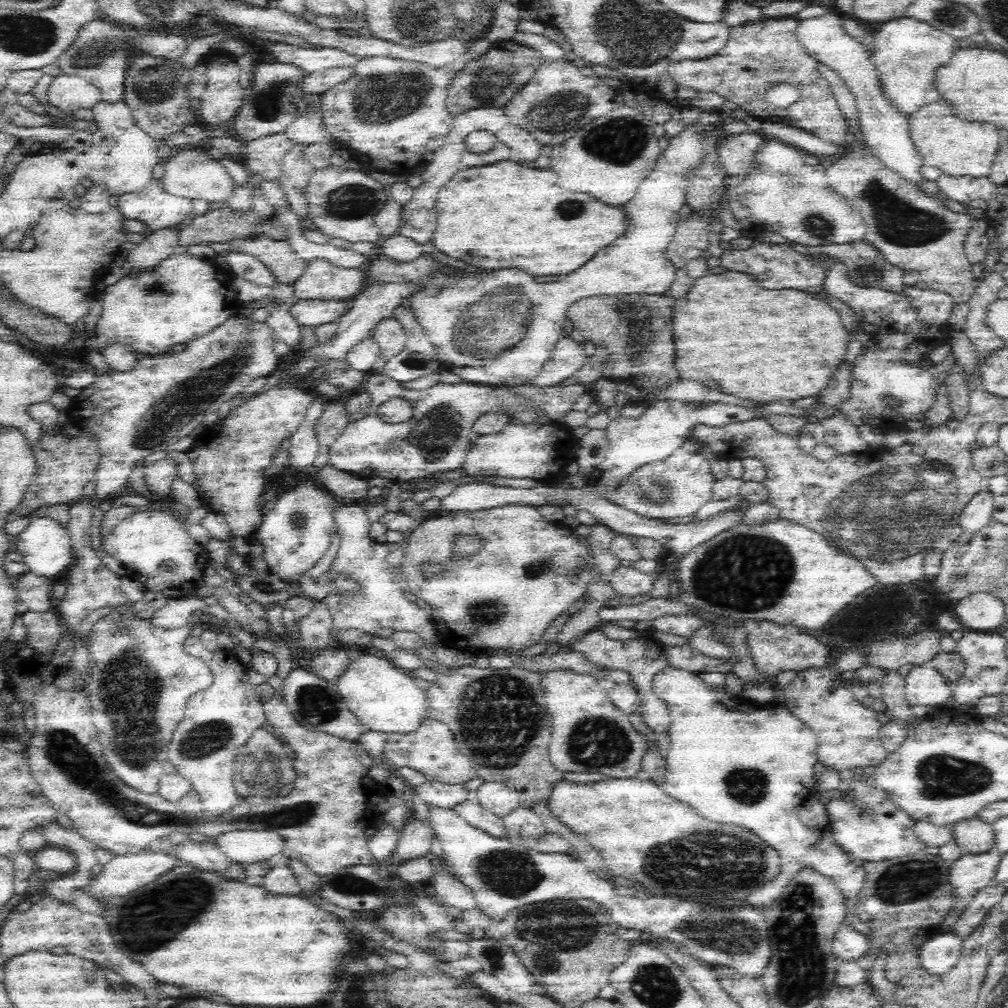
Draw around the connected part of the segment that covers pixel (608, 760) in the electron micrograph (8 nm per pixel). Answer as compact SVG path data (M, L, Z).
M555 669L539 673L545 696L546 710L551 719L549 760L562 772L600 772L604 778L629 779L640 772L648 745L648 737L636 731L627 715L609 699L607 687L589 674L570 669Z

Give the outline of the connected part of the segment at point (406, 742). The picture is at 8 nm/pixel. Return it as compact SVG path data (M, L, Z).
M424 719L411 733L392 733L386 736L384 744L385 763L389 769L408 767L421 772L427 781L444 784L464 785L477 778L476 769L468 757L458 749L450 728L442 721Z

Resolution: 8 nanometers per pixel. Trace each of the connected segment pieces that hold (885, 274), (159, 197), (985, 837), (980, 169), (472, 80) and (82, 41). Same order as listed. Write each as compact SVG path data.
M864 240L843 245L831 244L825 250L825 253L828 254L829 258L842 261L847 266L850 279L858 286L866 288L881 287L886 291L895 292L896 294L904 290L905 284L902 279L904 270L890 264L878 249Z
M152 179L144 188L136 192L129 192L118 197L118 210L124 218L140 220L150 232L160 230L175 224L180 224L192 212L192 201L187 198L168 194L164 190L161 179Z
M978 818L963 820L950 827L962 854L982 854L996 847L992 825Z
M944 99L931 102L908 117L912 142L924 166L935 166L948 176L988 177L1004 137L994 124L964 122L956 118Z
M500 42L477 60L468 62L464 68L455 73L449 82L447 109L453 118L458 118L463 112L481 108L503 108L522 88L544 63L541 50L533 45L521 45L519 42Z
M95 19L80 30L80 34L74 39L74 44L57 59L56 65L60 67L62 73L81 76L90 84L97 86L99 98L114 104L123 100L124 80L131 62L131 53L144 53L156 59L178 61L184 56L188 45L187 40L175 32L138 32L125 26L115 26Z

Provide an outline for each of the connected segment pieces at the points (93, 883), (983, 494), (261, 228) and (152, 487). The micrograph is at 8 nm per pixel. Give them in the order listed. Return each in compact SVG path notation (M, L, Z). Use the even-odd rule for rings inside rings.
M144 850L143 852L133 851L126 855L114 855L108 863L104 864L102 871L98 875L91 876L88 884L84 886L84 891L98 900L100 898L106 900L108 896L124 896L128 892L134 892L134 890L142 888L144 884L154 882L159 876L166 874L168 870L174 867L176 867L174 853L164 854Z
M984 488L970 500L970 503L964 508L958 518L958 524L962 527L963 532L976 534L986 524L989 524L994 509L994 498L995 496L987 488Z
M258 184L254 185L251 188L251 197L251 209L247 213L234 211L226 202L211 207L203 215L197 215L188 226L180 230L178 246L230 242L230 240L244 240L244 238L256 238L256 236L269 236L272 240L286 240L287 230L276 220L276 211L270 205L268 197L264 195L264 189Z
M172 458L152 462L145 468L144 481L149 493L157 499L173 496L171 487L178 474L178 463Z

